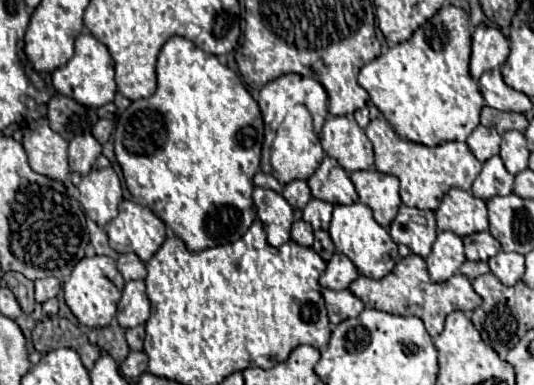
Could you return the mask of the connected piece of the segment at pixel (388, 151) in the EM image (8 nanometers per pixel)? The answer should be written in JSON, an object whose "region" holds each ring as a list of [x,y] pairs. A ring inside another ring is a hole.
{"region":[[[384,117],[372,119],[370,125],[366,127],[366,135],[370,143],[374,145],[376,169],[380,173],[396,175],[400,179],[400,197],[402,197],[402,203],[408,207],[436,211],[444,193],[450,187],[468,191],[472,187],[472,181],[482,169],[482,163],[474,159],[474,155],[470,155],[470,147],[466,147],[466,143],[448,141],[438,147],[426,147],[420,143],[412,143],[412,141],[400,139]]]}

